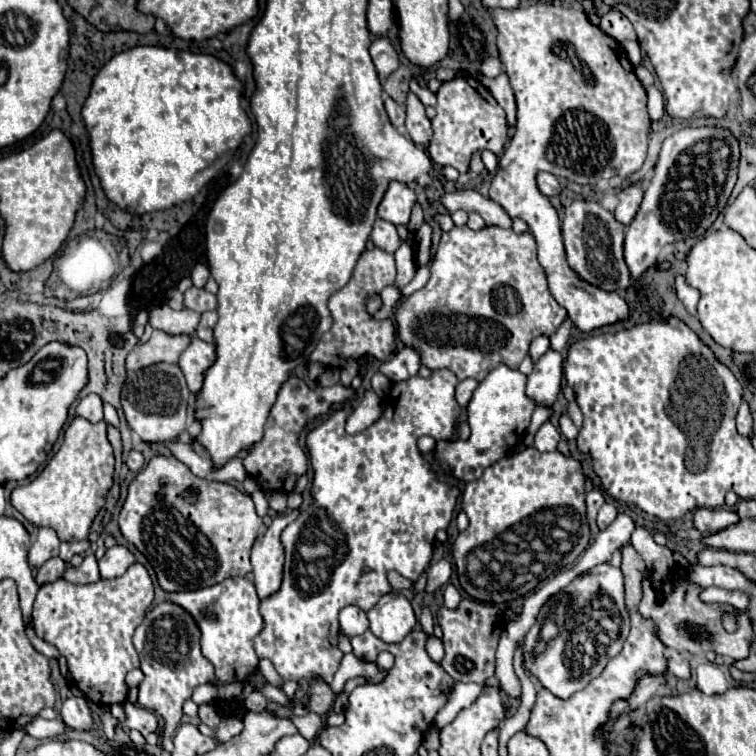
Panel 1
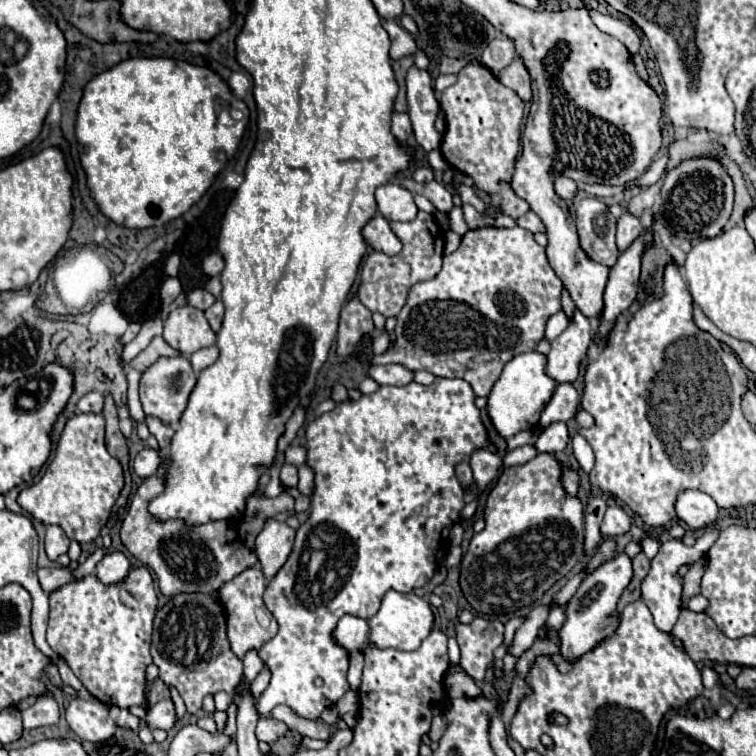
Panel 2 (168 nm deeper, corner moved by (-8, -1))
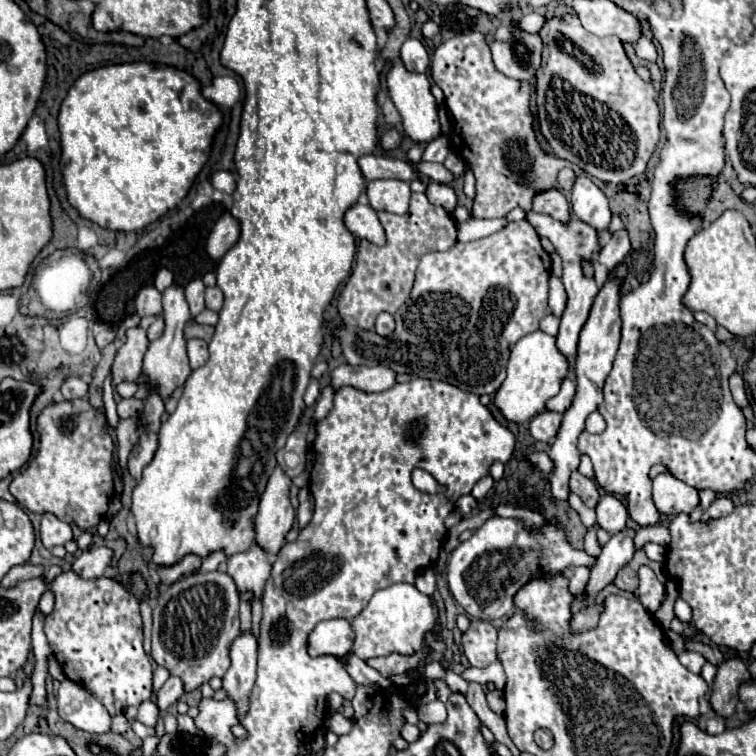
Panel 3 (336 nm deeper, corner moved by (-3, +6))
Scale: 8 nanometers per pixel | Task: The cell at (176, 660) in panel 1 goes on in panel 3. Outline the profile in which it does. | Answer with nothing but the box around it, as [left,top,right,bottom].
[152,572,240,692]

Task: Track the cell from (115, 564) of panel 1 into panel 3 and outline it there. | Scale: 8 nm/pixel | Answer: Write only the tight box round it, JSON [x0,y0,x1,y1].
[72,546,114,578]

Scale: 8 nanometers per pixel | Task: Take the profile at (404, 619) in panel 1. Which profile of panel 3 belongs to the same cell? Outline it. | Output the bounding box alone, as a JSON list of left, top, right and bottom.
[352,584,436,660]

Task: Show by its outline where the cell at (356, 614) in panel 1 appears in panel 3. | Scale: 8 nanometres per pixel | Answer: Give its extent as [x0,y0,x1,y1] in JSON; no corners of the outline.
[308,618,352,658]

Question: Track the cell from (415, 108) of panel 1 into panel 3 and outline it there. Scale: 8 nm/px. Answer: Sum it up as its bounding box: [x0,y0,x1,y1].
[400,38,430,74]

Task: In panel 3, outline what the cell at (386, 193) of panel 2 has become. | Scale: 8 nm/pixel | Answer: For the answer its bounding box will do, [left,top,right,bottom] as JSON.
[366,180,410,214]

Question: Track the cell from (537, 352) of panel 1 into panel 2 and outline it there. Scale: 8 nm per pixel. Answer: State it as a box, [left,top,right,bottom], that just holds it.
[545,309,569,341]

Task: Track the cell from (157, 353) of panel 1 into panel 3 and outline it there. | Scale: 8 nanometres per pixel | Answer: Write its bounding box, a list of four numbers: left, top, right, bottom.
[112,326,150,386]

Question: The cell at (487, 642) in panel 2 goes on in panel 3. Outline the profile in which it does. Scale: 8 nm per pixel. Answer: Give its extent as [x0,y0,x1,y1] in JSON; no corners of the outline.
[462,620,498,668]

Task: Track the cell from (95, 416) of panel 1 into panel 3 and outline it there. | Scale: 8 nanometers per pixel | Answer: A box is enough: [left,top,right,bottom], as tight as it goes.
[62,378,88,400]

